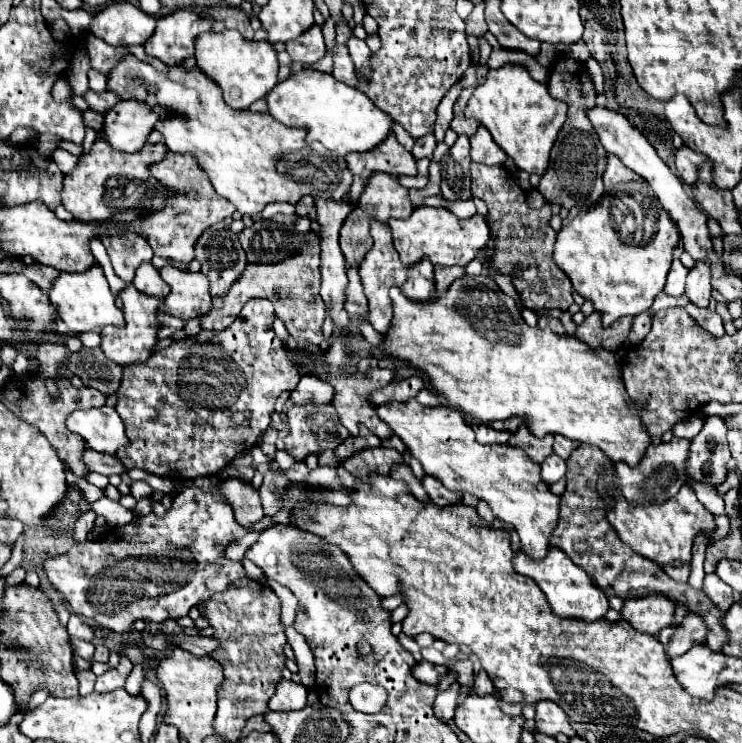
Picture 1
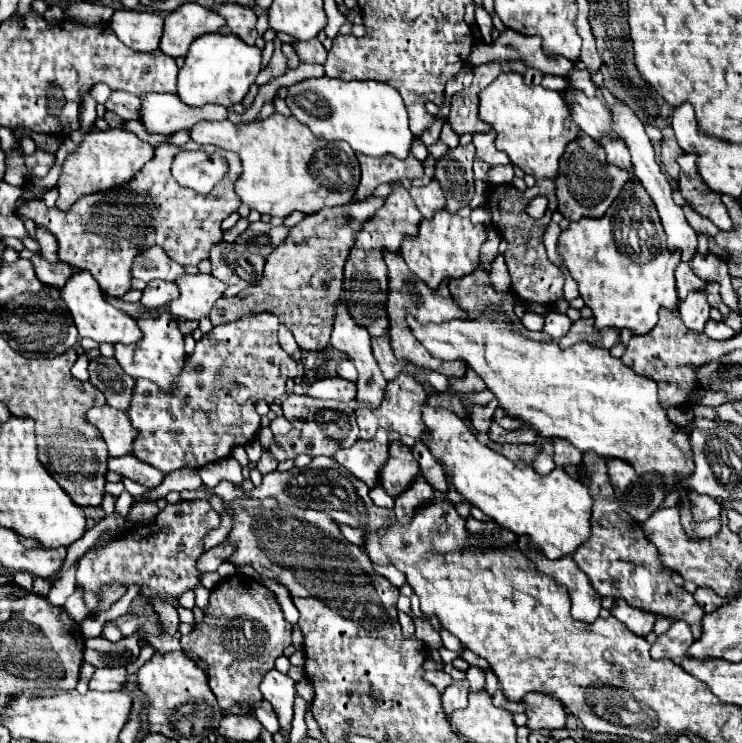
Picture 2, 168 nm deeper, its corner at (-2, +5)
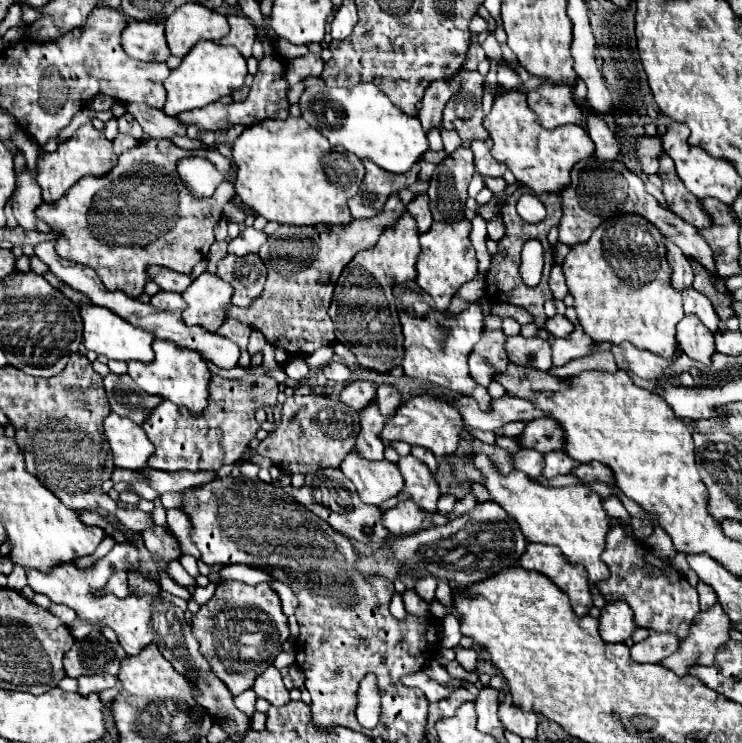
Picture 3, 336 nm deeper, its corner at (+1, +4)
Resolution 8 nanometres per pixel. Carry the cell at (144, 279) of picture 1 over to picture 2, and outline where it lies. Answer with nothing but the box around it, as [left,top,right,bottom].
[141,281,179,309]

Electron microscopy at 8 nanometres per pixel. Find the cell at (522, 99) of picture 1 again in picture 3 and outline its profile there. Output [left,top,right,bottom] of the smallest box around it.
[484,90,594,194]

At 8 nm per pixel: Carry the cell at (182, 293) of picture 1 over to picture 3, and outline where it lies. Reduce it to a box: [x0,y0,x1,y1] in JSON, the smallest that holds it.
[182,274,234,330]

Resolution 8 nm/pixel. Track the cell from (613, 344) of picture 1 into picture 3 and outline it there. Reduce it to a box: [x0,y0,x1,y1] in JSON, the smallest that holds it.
[552,324,596,366]

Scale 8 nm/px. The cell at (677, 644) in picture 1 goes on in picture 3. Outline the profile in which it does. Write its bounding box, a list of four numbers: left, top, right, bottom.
[632,632,680,664]

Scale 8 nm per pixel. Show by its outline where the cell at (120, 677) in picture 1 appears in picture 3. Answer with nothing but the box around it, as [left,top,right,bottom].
[78,676,116,696]

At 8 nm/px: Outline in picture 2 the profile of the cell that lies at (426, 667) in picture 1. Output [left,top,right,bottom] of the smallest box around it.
[425,671,453,693]

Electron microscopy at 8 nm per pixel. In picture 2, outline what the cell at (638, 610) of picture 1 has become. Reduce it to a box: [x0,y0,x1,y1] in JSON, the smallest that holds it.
[611,601,655,637]

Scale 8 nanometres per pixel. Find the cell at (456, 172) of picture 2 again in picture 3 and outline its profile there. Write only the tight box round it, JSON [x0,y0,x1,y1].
[428,146,474,222]

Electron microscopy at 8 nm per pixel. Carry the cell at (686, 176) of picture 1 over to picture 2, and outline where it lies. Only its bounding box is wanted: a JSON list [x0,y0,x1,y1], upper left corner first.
[661,137,683,179]

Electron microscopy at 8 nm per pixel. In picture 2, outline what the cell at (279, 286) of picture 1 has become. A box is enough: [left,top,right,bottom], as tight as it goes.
[209,197,385,351]

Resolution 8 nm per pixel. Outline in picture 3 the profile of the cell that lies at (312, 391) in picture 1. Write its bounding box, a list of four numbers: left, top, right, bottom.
[340,380,376,410]

